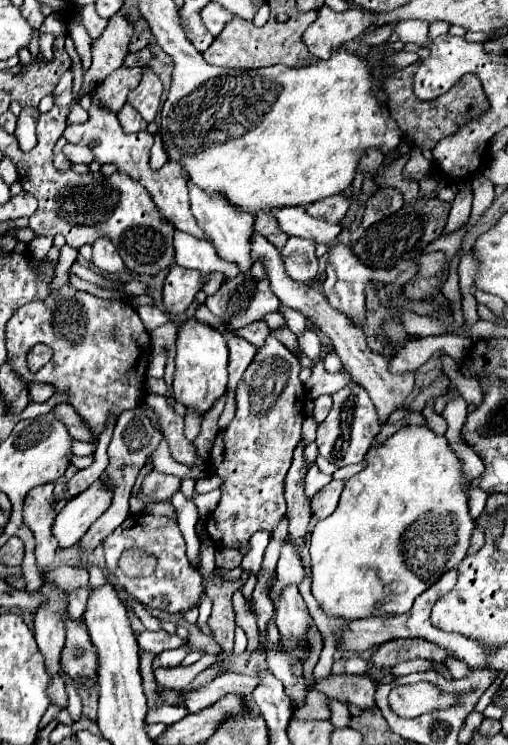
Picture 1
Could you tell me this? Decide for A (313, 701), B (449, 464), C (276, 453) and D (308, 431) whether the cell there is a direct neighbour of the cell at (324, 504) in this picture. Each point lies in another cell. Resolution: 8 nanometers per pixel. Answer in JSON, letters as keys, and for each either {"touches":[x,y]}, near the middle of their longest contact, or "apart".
{"A":"apart","B":{"touches":[336,505]},"C":"apart","D":"apart"}

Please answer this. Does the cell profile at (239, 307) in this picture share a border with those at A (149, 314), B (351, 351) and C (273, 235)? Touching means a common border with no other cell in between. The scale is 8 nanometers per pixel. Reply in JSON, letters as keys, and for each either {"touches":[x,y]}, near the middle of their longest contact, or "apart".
{"A":"apart","B":{"touches":[268,279]},"C":"apart"}

